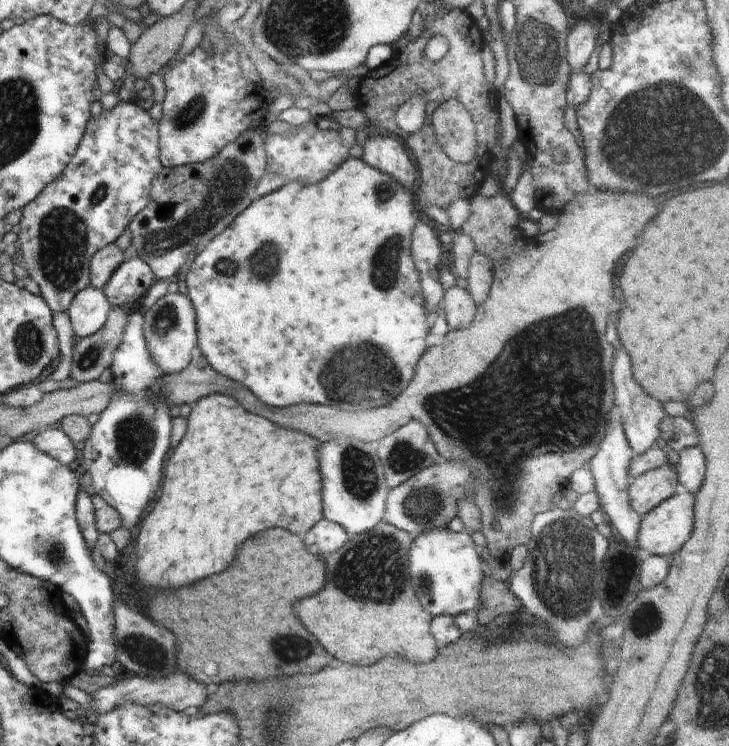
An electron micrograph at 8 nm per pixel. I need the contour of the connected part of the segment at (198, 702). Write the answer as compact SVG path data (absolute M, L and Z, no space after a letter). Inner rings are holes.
M174 674L174 676L168 676L168 678L156 678L156 680L150 680L150 678L140 677L137 675L130 675L129 678L123 678L116 681L112 686L104 686L102 688L93 688L90 697L90 710L97 719L110 712L114 706L118 706L120 702L134 702L134 704L140 704L140 706L152 706L156 704L162 704L166 708L172 710L187 712L189 709L197 710L208 700L208 694L211 690L211 686L206 686L196 680L192 680L188 675Z

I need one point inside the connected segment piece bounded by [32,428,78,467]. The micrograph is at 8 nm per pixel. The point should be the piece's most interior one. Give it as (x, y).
(51, 441)

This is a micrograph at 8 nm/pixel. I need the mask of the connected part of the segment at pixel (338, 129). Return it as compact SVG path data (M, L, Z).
M317 117L306 123L304 128L292 128L285 134L268 133L265 146L267 170L312 185L327 178L341 163L349 158L349 150L356 144L355 130L344 128L334 118Z

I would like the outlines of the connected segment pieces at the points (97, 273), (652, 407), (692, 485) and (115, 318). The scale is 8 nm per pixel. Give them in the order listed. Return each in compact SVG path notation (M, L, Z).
M114 242L106 248L100 248L91 259L91 280L89 286L104 289L112 278L118 266L125 261L124 250L119 249Z
M617 350L615 352L616 362L614 362L614 368L611 369L611 379L615 387L615 407L630 449L635 455L640 455L656 444L656 440L659 438L660 422L668 414L664 411L662 403L646 394L643 388L633 380L632 372L630 372L630 358L628 358L628 354L624 350Z
M691 447L679 453L677 480L682 491L692 495L698 493L705 478L705 457L698 447Z
M141 304L129 307L112 307L108 320L101 330L91 336L77 339L72 348L72 370L70 378L86 383L97 380L106 368L110 369L112 356L122 344L124 324L128 322L132 309L143 311Z

